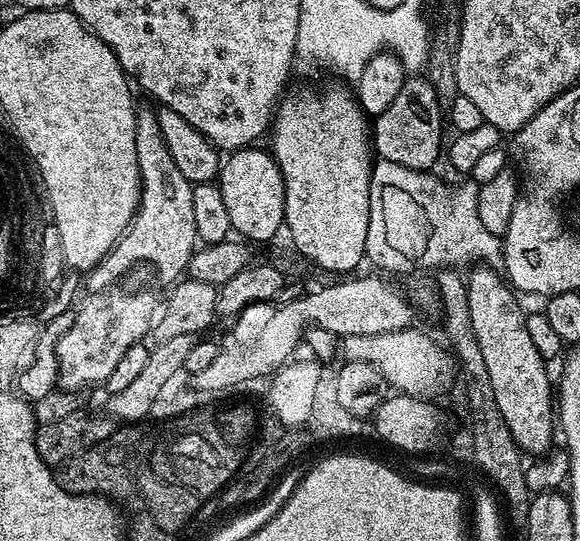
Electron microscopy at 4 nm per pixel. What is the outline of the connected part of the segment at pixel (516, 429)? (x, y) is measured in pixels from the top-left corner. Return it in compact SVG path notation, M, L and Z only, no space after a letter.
M478 266L465 277L472 330L480 344L502 421L523 453L537 458L551 451L554 436L556 440L556 400L546 373L548 364L528 335L527 309L518 305L515 289L494 271L490 266Z

